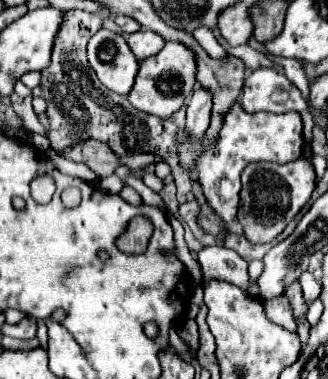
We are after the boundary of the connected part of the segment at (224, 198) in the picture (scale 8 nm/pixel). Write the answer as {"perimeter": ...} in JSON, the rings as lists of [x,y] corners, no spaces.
{"perimeter":[[[236,102],[234,108],[226,114],[218,144],[214,144],[214,148],[208,148],[208,150],[204,150],[202,144],[198,144],[198,148],[190,148],[190,140],[186,140],[186,134],[184,134],[184,144],[180,146],[180,158],[182,158],[182,164],[190,168],[192,178],[200,184],[202,194],[206,196],[206,202],[210,204],[212,212],[224,222],[230,222],[236,218],[236,212],[238,212],[242,168],[250,162],[260,162],[260,160],[278,162],[278,164],[298,160],[302,156],[304,143],[302,120],[298,112],[246,114]]]}

